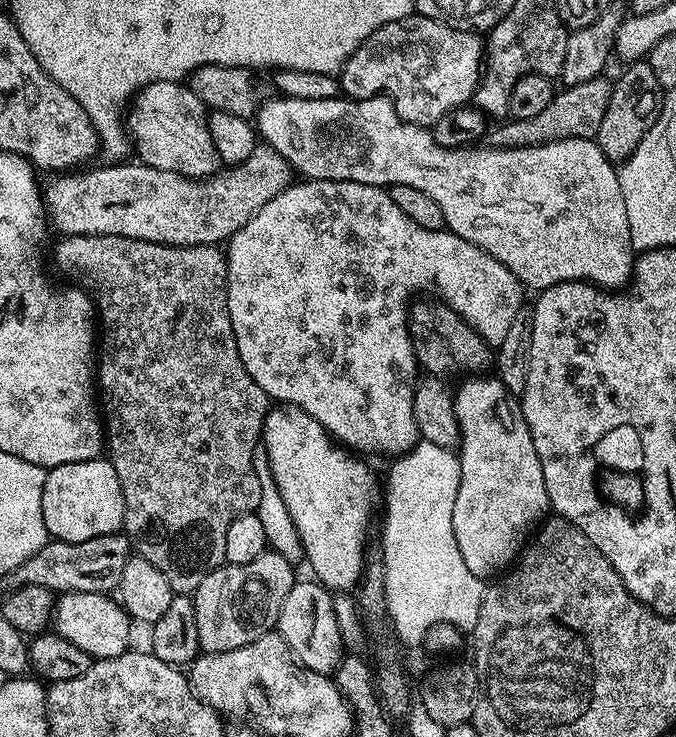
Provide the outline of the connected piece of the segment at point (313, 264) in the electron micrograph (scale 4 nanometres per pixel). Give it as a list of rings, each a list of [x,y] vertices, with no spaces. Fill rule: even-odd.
[[[304,178],[299,182],[289,184],[286,190],[270,198],[270,202],[266,202],[266,206],[262,206],[262,210],[258,210],[258,214],[254,214],[254,218],[250,218],[250,222],[246,222],[246,226],[242,226],[233,234],[226,244],[228,313],[234,338],[238,342],[238,354],[242,358],[242,366],[246,366],[246,374],[250,374],[250,378],[254,378],[258,386],[262,386],[262,390],[269,398],[281,405],[300,408],[306,414],[310,414],[310,418],[321,424],[328,435],[341,445],[357,453],[385,452],[386,455],[392,456],[391,458],[399,458],[418,443],[416,419],[412,409],[412,389],[418,365],[412,349],[412,339],[408,333],[410,301],[417,294],[439,298],[443,303],[450,305],[490,346],[495,346],[502,342],[502,338],[506,338],[514,318],[520,313],[521,308],[525,307],[525,285],[521,284],[510,269],[502,266],[490,254],[486,254],[486,250],[474,246],[474,242],[466,242],[466,238],[458,238],[447,230],[443,232],[426,230],[416,222],[410,222],[410,218],[406,218],[406,214],[398,210],[398,205],[395,204],[387,187],[379,188],[373,184],[345,180]]]

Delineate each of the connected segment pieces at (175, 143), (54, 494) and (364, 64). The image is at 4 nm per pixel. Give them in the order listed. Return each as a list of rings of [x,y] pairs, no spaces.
[[[163,80],[147,84],[133,95],[126,112],[126,128],[134,152],[140,155],[137,157],[143,163],[171,172],[184,172],[184,160],[215,157],[214,142],[210,142],[208,113],[209,109],[196,97],[194,90],[188,88],[187,83]]]
[[[97,458],[63,464],[43,477],[40,489],[40,519],[49,537],[66,542],[86,542],[102,534],[121,531],[124,523],[124,495],[112,461]]]
[[[413,14],[386,22],[386,26],[374,30],[374,34],[370,34],[370,38],[366,38],[362,46],[352,52],[351,58],[344,62],[338,73],[340,90],[345,97],[354,100],[386,96],[400,119],[406,123],[433,126],[475,97],[476,85],[480,83],[480,73],[484,67],[485,51],[485,45],[477,33],[465,32],[462,28],[443,24],[441,20]]]

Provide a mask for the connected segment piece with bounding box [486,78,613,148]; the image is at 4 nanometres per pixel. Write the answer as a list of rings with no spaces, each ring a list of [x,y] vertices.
[[[597,78],[585,84],[569,84],[557,91],[556,97],[535,118],[509,119],[508,124],[487,133],[487,143],[493,148],[525,148],[538,146],[555,140],[566,138],[582,138],[590,140],[596,137],[602,126],[602,117],[606,114],[606,106],[610,106],[613,81]]]

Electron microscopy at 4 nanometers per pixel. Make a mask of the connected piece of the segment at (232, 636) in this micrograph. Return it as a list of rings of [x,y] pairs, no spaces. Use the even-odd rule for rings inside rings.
[[[265,550],[251,562],[225,562],[206,574],[192,596],[201,653],[238,650],[273,631],[282,602],[298,579],[296,571],[282,554]]]

